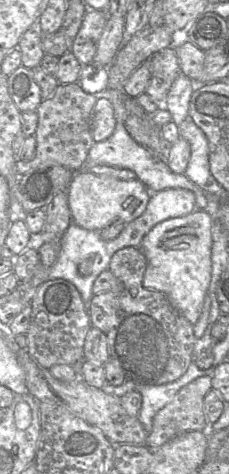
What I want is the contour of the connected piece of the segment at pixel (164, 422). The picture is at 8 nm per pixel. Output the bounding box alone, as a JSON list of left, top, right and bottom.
[146,376,212,450]

